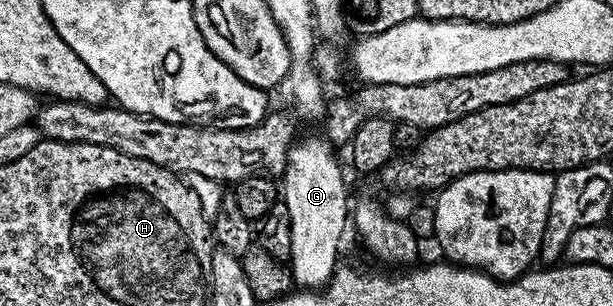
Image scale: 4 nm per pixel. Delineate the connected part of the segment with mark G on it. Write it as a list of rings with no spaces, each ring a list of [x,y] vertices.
[[[324,138],[305,139],[294,142],[289,148],[289,164],[285,166],[283,176],[283,201],[291,217],[291,257],[289,263],[293,272],[293,281],[301,289],[321,289],[333,278],[339,266],[337,250],[341,247],[341,238],[351,219],[351,199],[345,192],[345,179],[341,176],[341,167],[333,156],[334,148]]]

